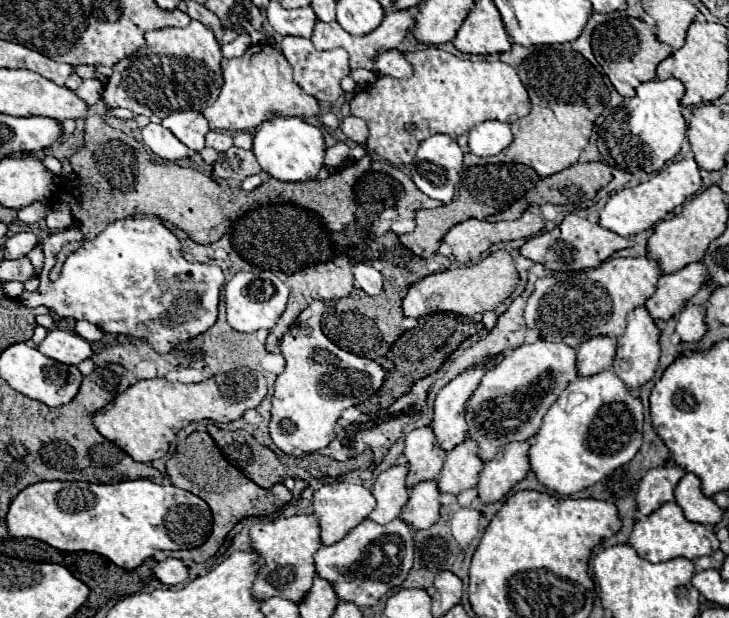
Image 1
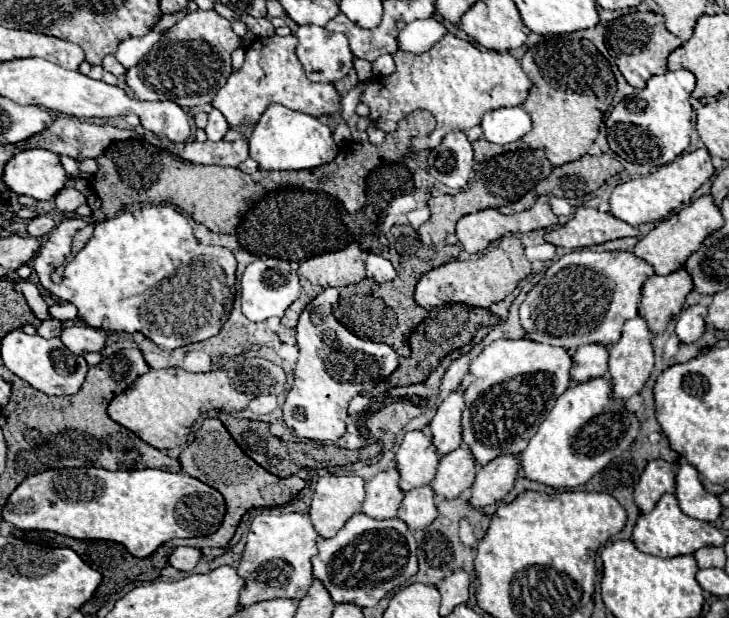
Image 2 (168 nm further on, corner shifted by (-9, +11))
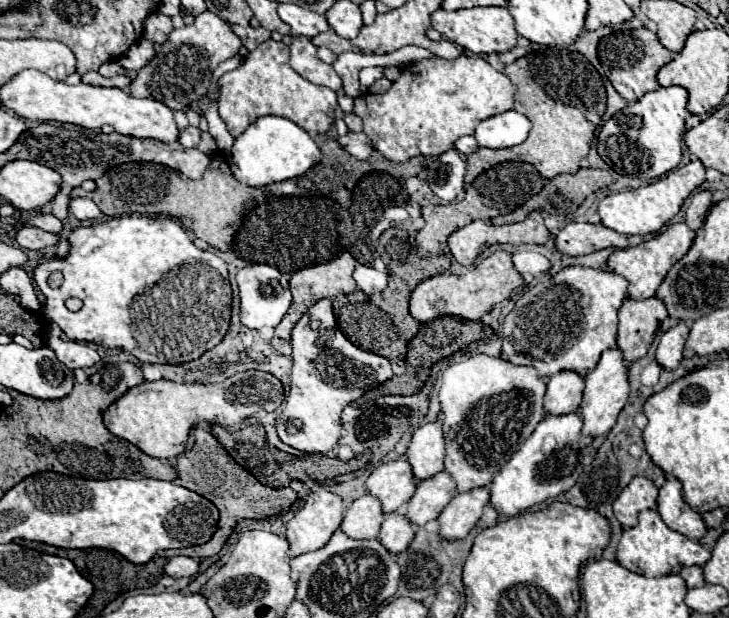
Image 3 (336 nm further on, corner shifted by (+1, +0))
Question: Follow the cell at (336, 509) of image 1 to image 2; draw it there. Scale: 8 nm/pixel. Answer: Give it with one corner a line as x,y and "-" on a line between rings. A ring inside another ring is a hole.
322,476
318,478
314,496
312,496
312,504
310,504
310,518
312,518
316,532
322,538
332,538
334,532
338,532
352,514
362,512
360,504
364,502
364,496
366,496
366,482
360,476

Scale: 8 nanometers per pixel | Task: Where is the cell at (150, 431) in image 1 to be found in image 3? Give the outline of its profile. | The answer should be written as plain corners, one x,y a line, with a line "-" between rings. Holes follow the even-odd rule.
244,371
236,373
222,383
200,385
200,383
174,383
174,381
144,381
138,387
126,391
118,401
114,401
104,411
104,425
110,433
120,439
130,441
140,451
156,459
172,459
182,451
176,447
184,447
188,441
188,431
202,423
218,423
222,427
234,427
242,423
246,417
256,415
260,409
274,411
284,401
282,383
264,371

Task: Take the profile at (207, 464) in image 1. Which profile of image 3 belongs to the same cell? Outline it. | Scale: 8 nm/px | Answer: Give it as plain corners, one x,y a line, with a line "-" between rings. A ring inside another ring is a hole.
196,429
196,443
190,451
186,451
178,457
176,471
178,471
178,475
190,475
190,491
196,491
198,495
210,499
220,514
214,539
210,539
210,543
206,543
206,547
190,547
190,551
162,551
164,557
176,557
176,555
214,557
216,553
220,553
222,545
226,543
232,529
240,521
280,515
282,511
288,511
290,505
296,501
296,491
292,487
274,488
258,483
258,479
250,471
242,469
226,453
226,449
214,439
214,435
204,429

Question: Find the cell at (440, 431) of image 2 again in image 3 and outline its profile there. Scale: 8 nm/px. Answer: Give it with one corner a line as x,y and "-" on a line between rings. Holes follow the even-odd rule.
426,423
418,427
408,443
406,451
414,479
428,479
444,469
444,435
442,423

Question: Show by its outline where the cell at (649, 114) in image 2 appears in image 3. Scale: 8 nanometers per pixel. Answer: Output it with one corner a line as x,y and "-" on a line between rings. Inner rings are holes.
660,87
658,91
646,93
642,99
628,103
618,111
598,133
598,153
600,157
620,175
632,175
642,181
656,179
676,169
682,159
682,139
684,123
690,117
686,109
686,89
684,87

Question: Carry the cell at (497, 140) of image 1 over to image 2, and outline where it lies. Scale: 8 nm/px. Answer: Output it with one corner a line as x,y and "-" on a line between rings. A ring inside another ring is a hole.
514,106
514,108
498,108
484,114
480,126
488,142
510,144
520,140
524,134
528,134
532,122
530,116
520,106

